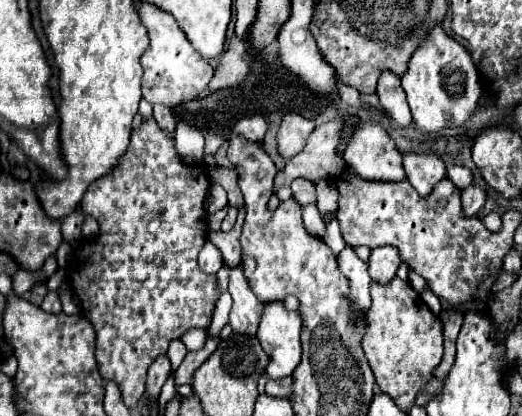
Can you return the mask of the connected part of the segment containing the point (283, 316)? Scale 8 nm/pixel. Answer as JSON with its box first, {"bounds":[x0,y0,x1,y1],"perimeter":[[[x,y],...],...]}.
{"bounds":[257,303,301,379],"perimeter":[[[265,303],[257,337],[263,351],[269,355],[265,373],[269,379],[291,377],[301,361],[301,317],[297,311],[287,311],[283,303]]]}

